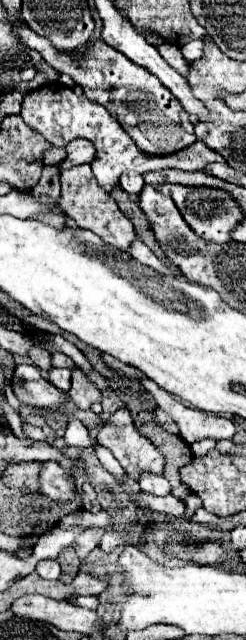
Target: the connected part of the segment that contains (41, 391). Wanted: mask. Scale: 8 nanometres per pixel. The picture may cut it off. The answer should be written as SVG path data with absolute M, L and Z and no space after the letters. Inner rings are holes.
M20 364L16 368L16 400L20 406L34 406L34 408L48 408L58 410L66 402L70 402L68 394L60 392L50 384L46 378L42 378L40 370L34 364Z

